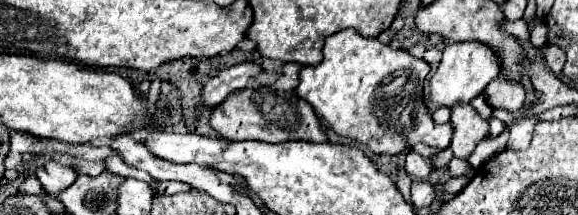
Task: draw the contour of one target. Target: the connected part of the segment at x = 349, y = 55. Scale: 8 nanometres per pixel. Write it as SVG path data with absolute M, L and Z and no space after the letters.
M345 29L327 37L323 47L323 61L313 67L303 67L299 73L297 95L305 99L319 117L323 117L331 129L337 129L339 137L351 139L359 145L369 147L369 151L381 155L397 155L415 143L425 143L435 149L445 149L451 145L453 125L437 125L427 107L423 105L423 81L429 73L429 65L415 59L403 49L391 49L371 37L361 37L353 29Z

